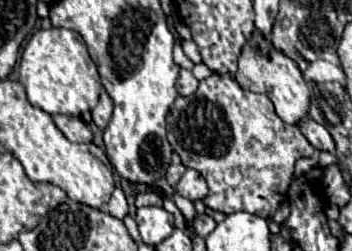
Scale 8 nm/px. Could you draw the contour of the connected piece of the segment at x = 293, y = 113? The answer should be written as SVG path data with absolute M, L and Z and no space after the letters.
M254 32L252 38L248 40L248 44L242 48L242 54L238 58L238 72L236 72L236 82L250 92L256 94L266 94L270 96L270 100L274 102L276 114L286 122L286 124L296 124L300 122L300 118L308 116L308 108L310 108L310 86L304 82L300 68L296 66L294 60L290 60L288 56L284 56L282 52L278 52L272 42L268 38L264 38L262 34Z

